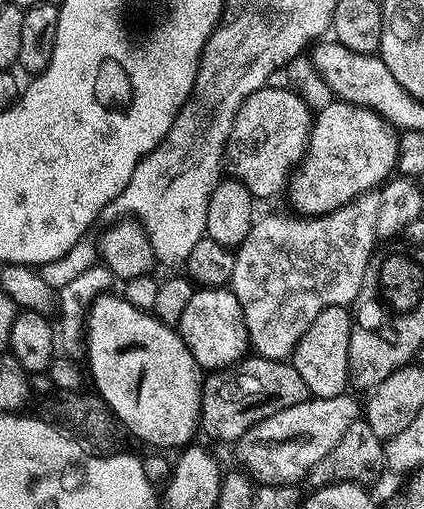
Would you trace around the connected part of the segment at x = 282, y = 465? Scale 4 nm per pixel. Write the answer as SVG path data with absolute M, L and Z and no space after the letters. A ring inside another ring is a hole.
M345 391L333 397L313 397L302 403L294 403L294 407L286 407L286 411L278 411L278 415L270 415L270 419L262 419L238 442L240 453L244 456L243 468L260 485L296 485L308 476L309 469L318 463L330 450L342 440L342 434L355 421L361 420L362 401L351 397Z

